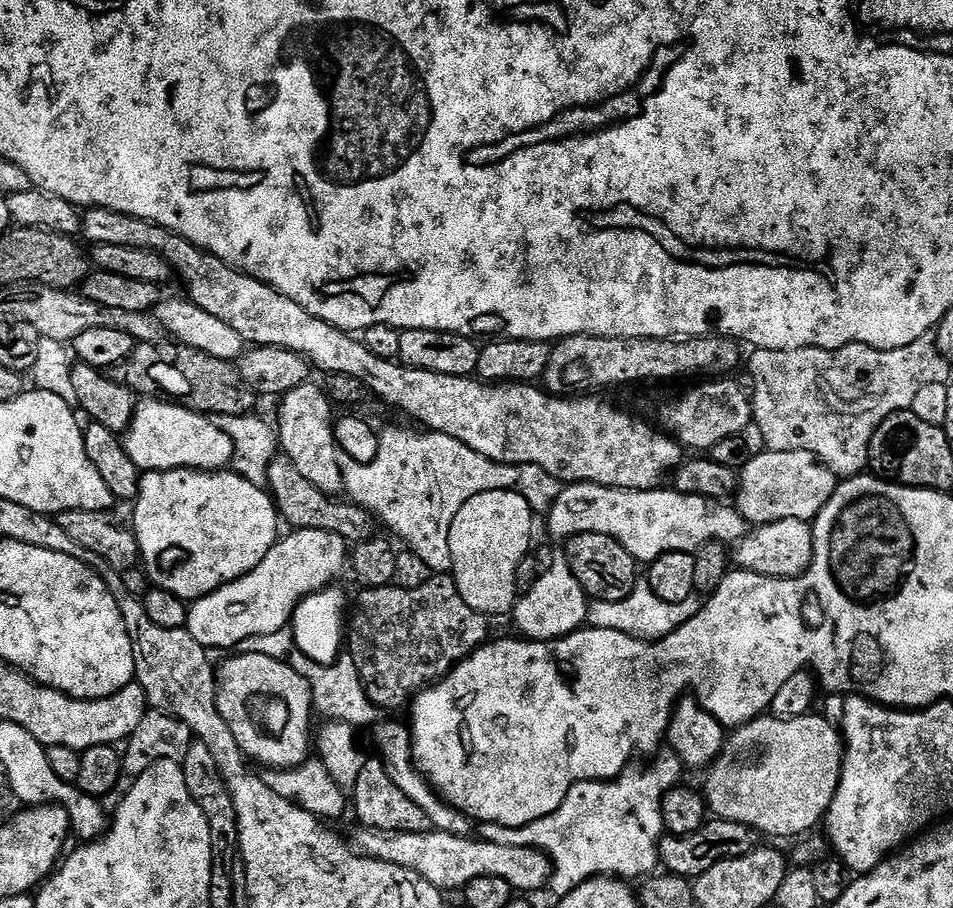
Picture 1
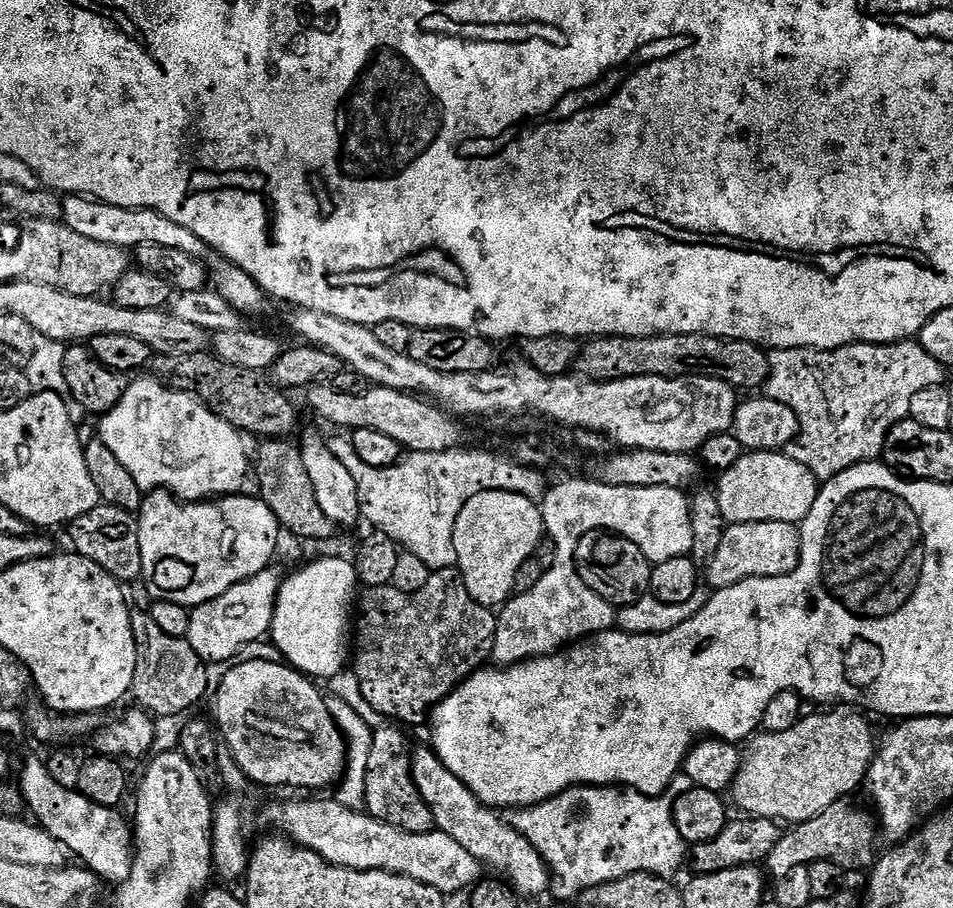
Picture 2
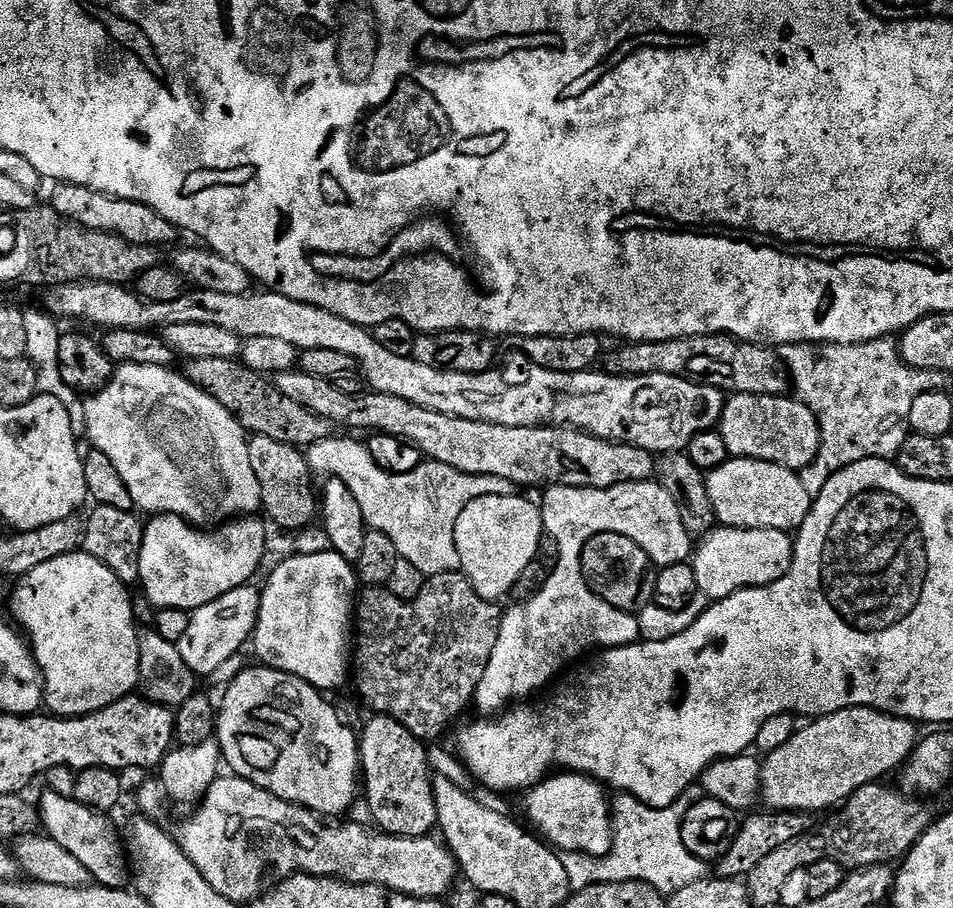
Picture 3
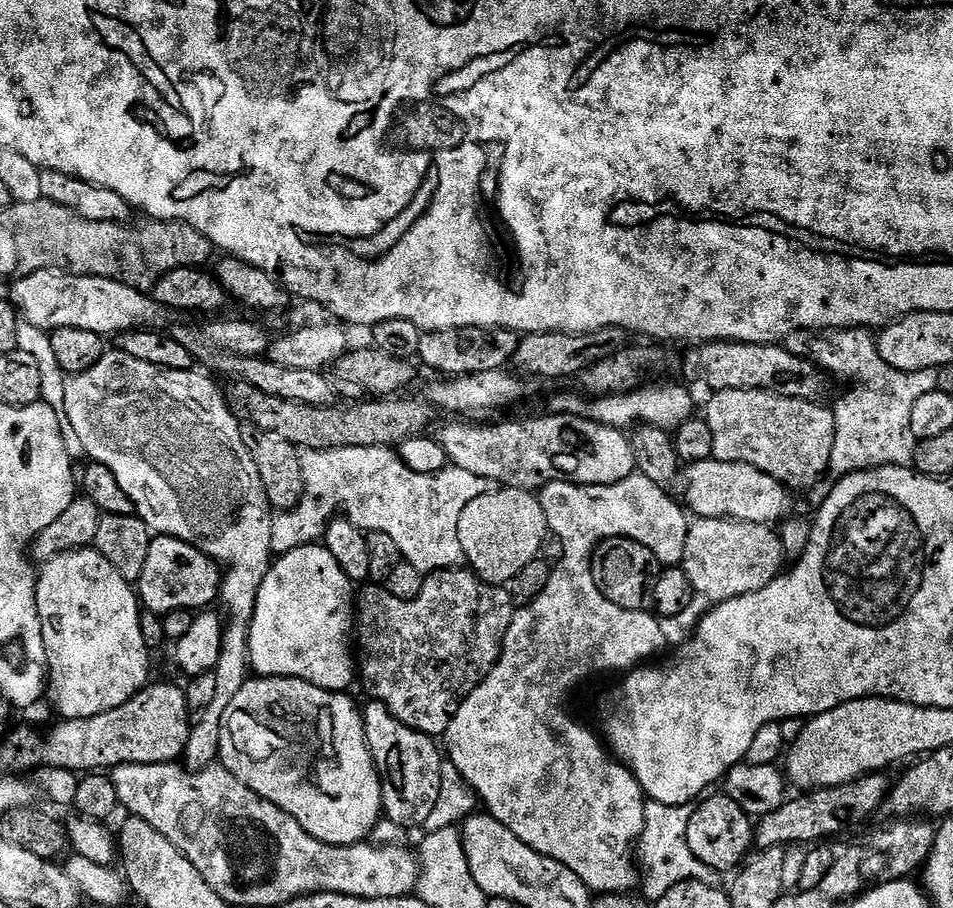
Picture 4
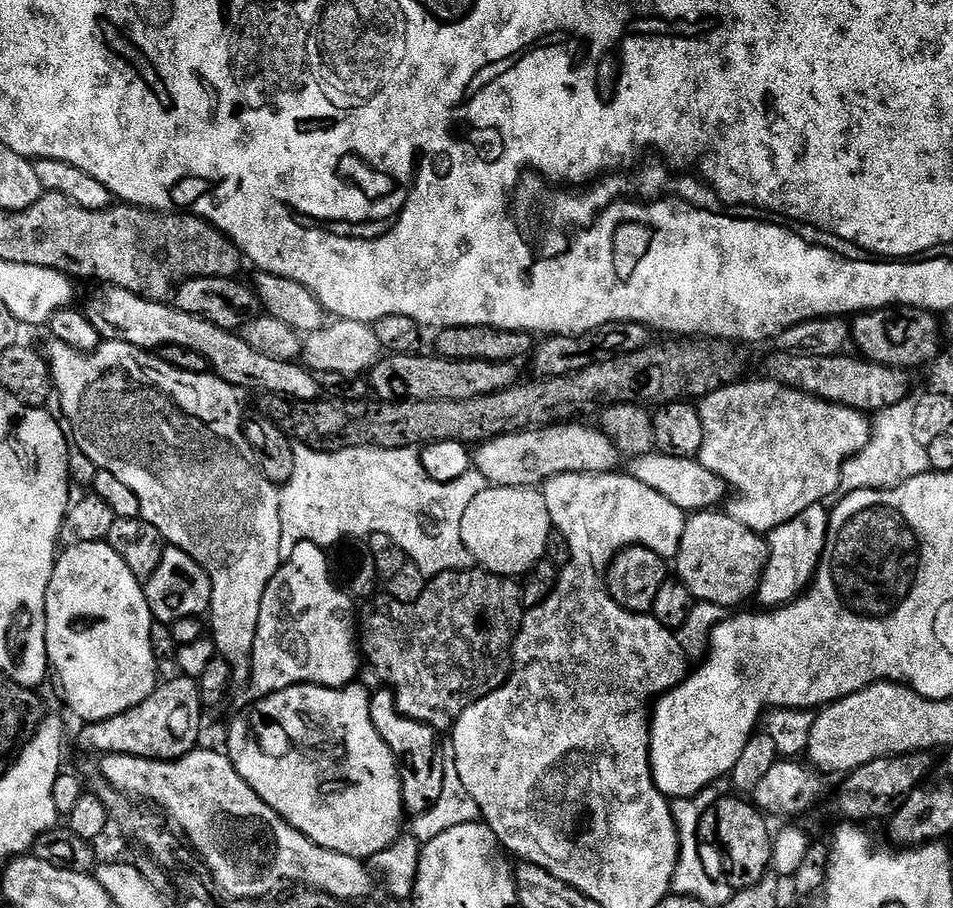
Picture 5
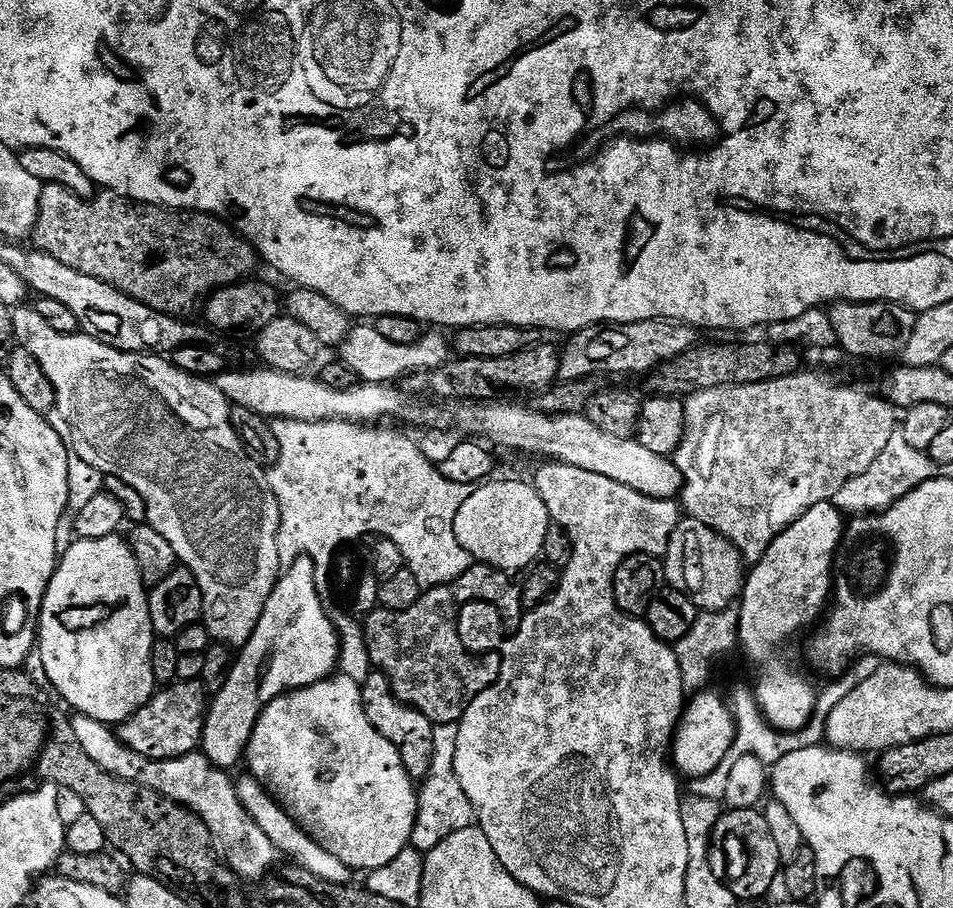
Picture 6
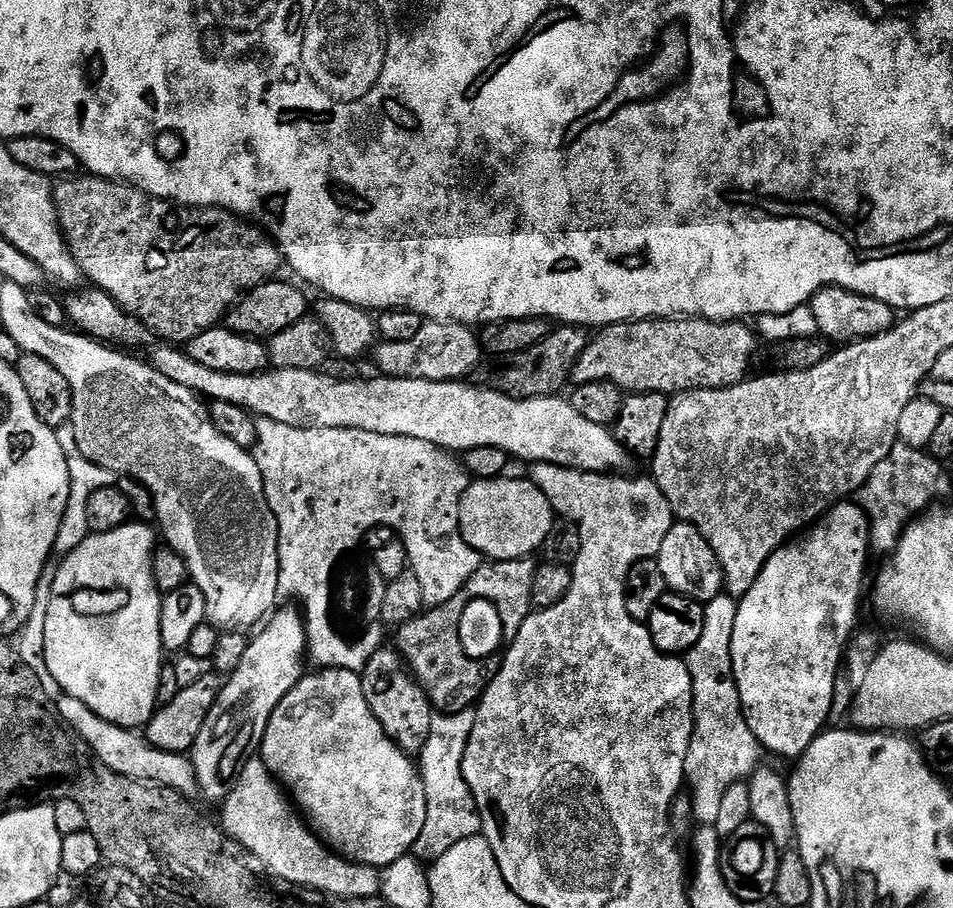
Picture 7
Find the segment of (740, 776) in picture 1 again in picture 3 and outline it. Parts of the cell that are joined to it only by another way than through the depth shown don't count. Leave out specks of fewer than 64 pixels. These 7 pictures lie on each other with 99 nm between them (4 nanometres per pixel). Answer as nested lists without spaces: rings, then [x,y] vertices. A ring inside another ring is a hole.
[[[843,708],[837,712],[832,712],[829,716],[815,717],[811,722],[805,724],[808,724],[805,728],[804,725],[797,727],[796,733],[793,734],[785,745],[778,746],[773,752],[767,753],[767,755],[763,757],[760,765],[760,795],[763,803],[768,803],[765,805],[767,805],[769,809],[778,812],[807,812],[809,814],[817,814],[816,812],[820,812],[819,814],[827,813],[829,810],[835,809],[837,806],[843,804],[850,794],[854,794],[854,790],[858,790],[867,784],[877,783],[881,778],[884,778],[880,776],[886,775],[890,768],[896,766],[898,768],[900,765],[903,765],[918,742],[918,735],[916,736],[917,725],[913,723],[913,721],[886,712],[880,712],[877,708]]]

